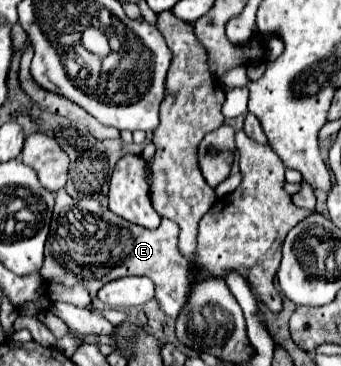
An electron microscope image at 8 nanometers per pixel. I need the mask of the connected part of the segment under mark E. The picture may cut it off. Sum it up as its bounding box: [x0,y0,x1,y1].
[40,189,190,319]

